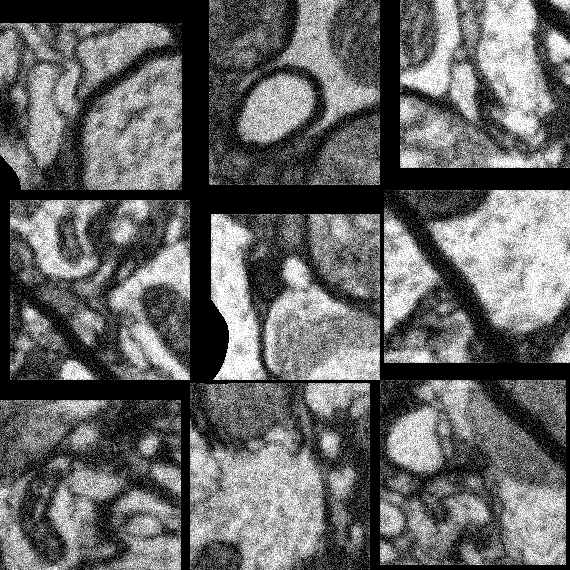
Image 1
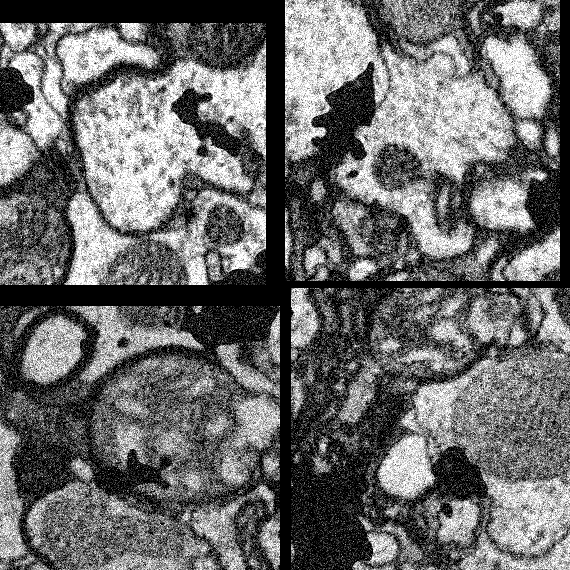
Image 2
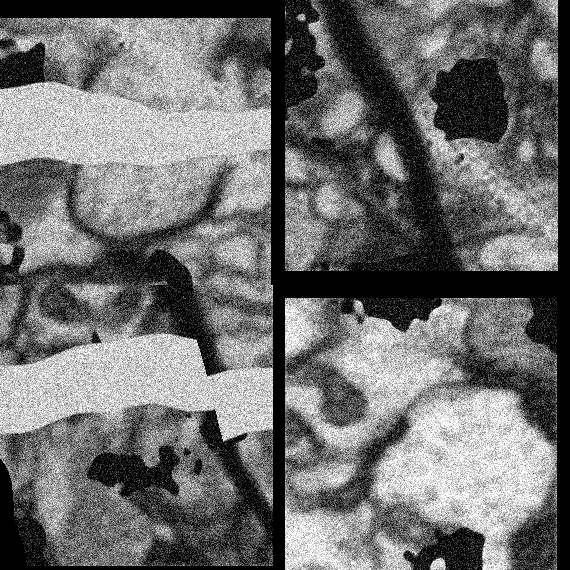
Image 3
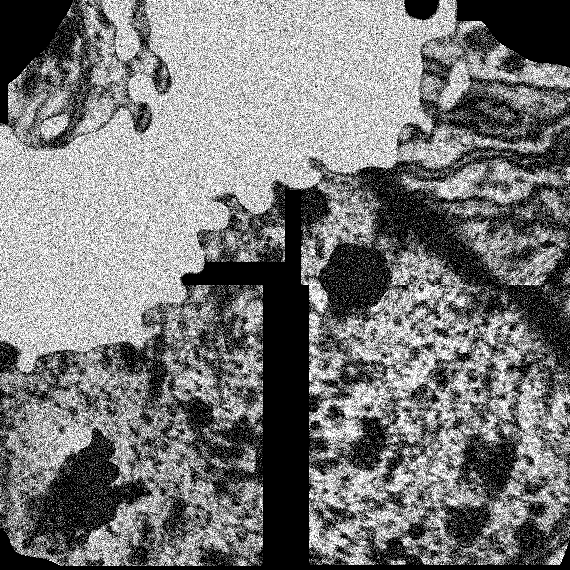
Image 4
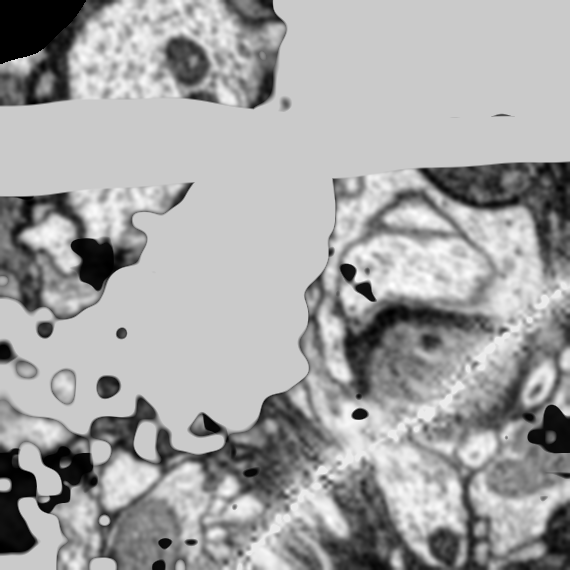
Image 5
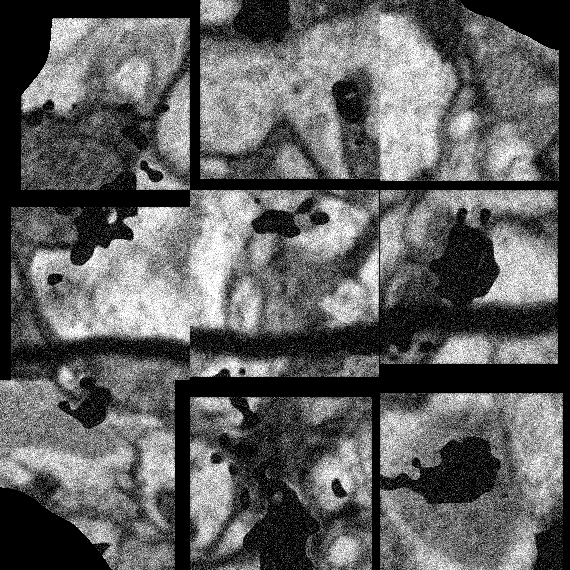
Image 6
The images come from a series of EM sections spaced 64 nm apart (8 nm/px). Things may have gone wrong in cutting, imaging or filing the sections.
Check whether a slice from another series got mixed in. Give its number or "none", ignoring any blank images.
4

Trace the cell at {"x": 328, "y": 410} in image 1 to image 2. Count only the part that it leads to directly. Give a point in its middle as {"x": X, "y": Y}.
{"x": 517, "y": 13}

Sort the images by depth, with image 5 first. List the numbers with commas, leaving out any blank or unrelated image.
5, 6, 3, 2, 1

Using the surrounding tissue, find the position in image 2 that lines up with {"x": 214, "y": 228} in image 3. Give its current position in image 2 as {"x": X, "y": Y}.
{"x": 54, "y": 89}

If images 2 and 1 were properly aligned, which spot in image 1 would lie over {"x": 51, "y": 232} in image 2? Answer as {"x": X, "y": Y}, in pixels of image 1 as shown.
{"x": 274, "y": 0}

